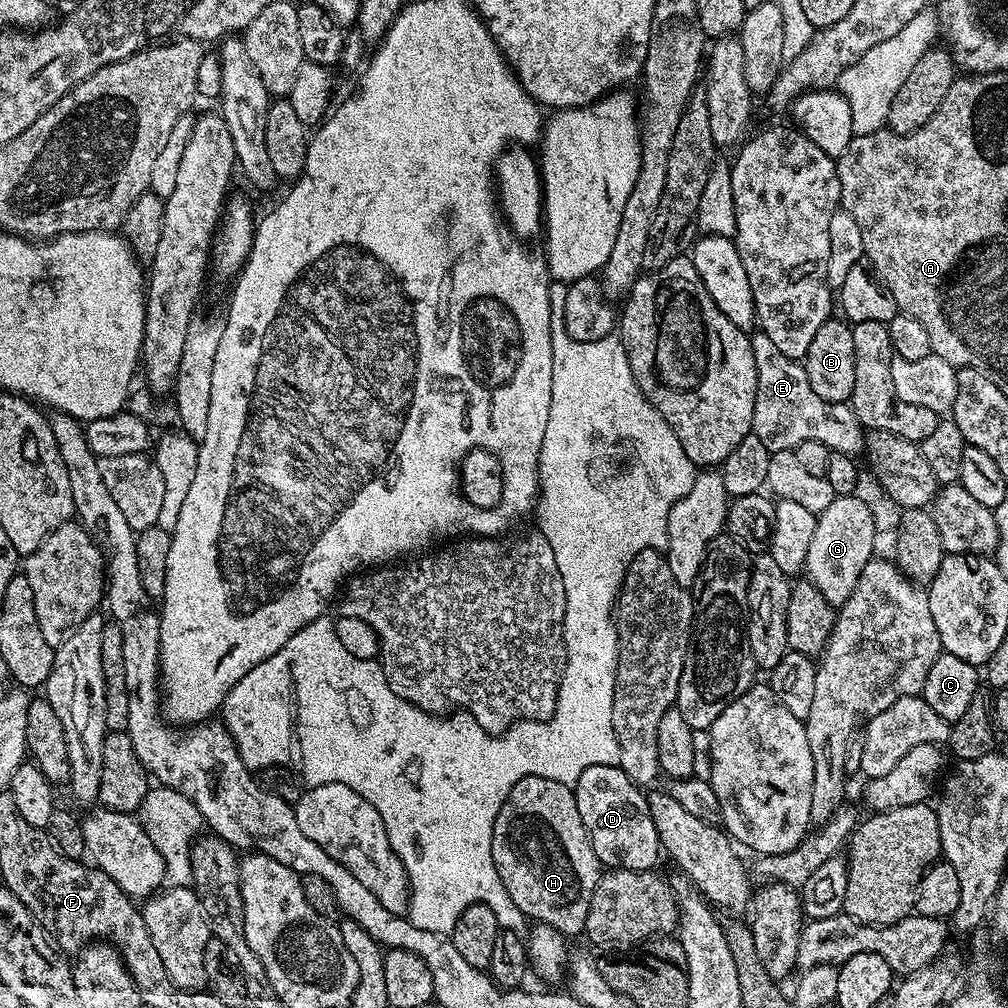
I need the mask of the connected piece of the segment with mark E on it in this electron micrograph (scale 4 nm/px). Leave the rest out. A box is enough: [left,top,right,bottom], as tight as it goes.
[752,331,866,458]

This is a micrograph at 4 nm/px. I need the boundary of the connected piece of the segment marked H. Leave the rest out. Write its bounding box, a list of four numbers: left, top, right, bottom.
[492,774,602,938]

